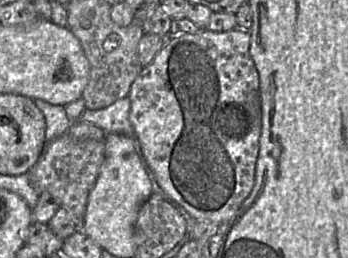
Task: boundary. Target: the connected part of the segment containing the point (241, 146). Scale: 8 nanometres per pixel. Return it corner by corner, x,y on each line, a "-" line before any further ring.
235,28
226,32
214,32
208,29
202,29
197,33
187,33
171,36
170,41
161,49
161,51
154,57
153,61
146,67
143,67
137,78
134,80
130,87
128,97
131,102
131,109
129,113
129,120
135,131
135,138
140,146
141,155
146,167
149,167
152,171
155,179
157,180
159,186
162,188
163,193
168,200
173,201
174,206
181,207
184,209
193,219
198,222
214,222
222,225
228,222
239,210
244,200
249,196
255,183
255,169
256,162
259,153
259,138
261,134
262,125
262,111
261,111
261,96
260,96
260,86
259,86
259,75
255,67
255,64
250,55
250,33
246,30
240,28

